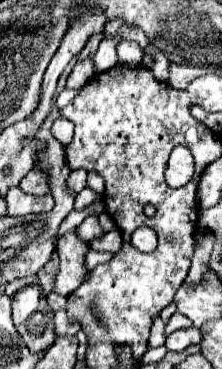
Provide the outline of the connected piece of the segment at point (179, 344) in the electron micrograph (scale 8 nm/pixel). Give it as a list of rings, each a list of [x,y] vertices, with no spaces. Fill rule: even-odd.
[[[188,327],[188,329],[178,329],[178,331],[170,333],[168,339],[166,339],[166,347],[170,351],[182,351],[188,345],[194,345],[194,343],[200,343],[200,341],[202,341],[200,329],[198,327]]]

